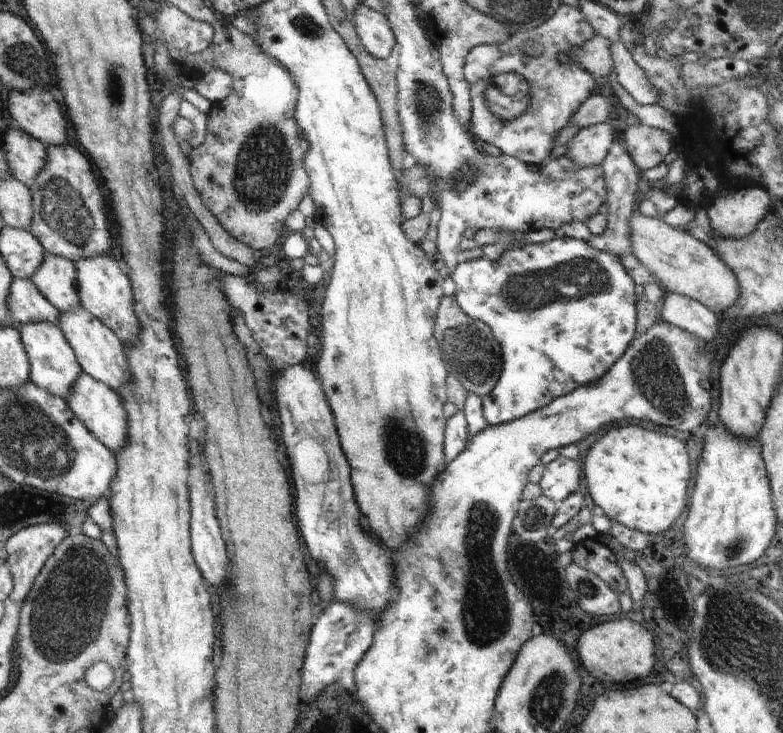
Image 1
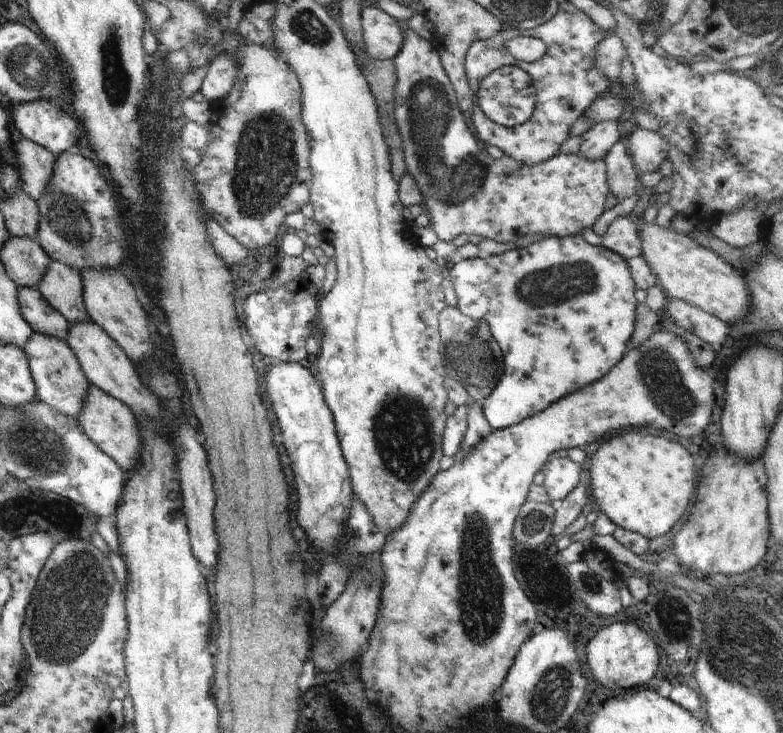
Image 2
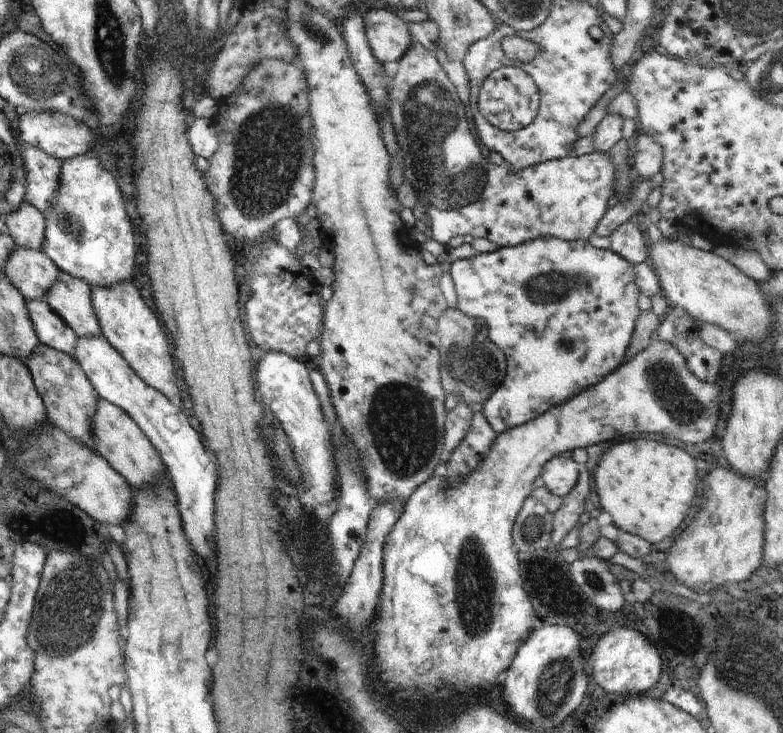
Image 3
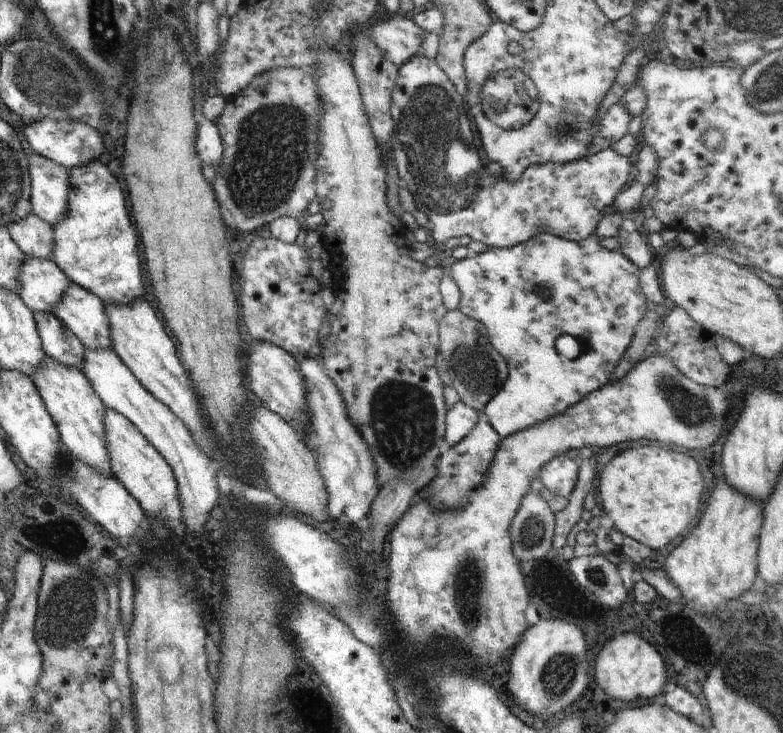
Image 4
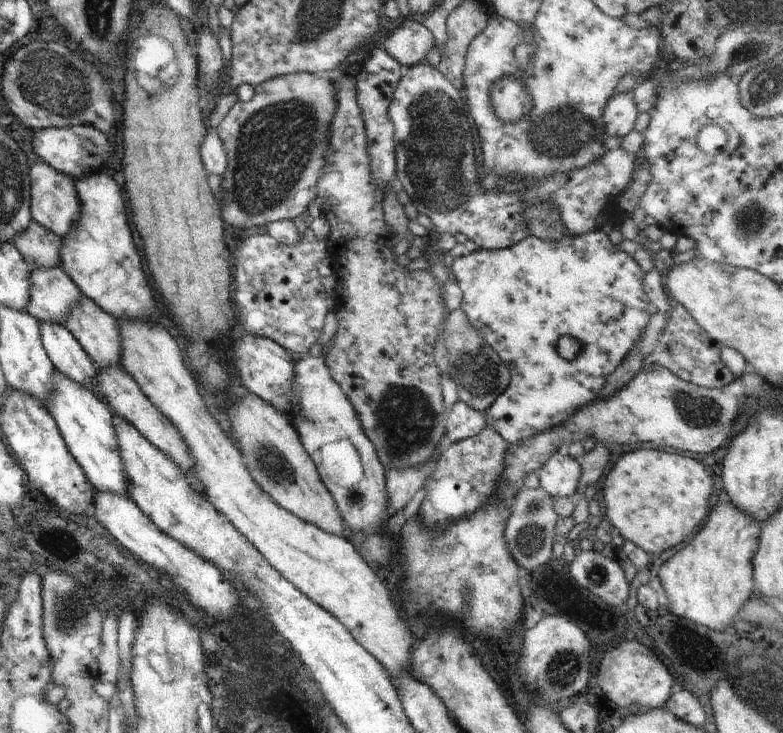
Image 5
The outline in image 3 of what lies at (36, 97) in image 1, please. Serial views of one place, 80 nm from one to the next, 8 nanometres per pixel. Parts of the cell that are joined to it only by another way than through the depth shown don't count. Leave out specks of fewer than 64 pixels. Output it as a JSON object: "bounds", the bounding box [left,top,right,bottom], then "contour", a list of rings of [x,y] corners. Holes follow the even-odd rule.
{"bounds":[18,112,96,162],"contour":[[[26,112],[24,116],[20,116],[18,130],[24,142],[46,152],[46,155],[60,162],[66,162],[74,156],[83,156],[88,153],[90,144],[96,140],[86,124],[60,112]]]}

